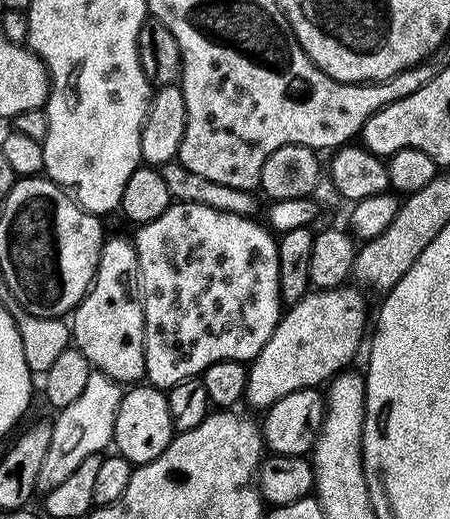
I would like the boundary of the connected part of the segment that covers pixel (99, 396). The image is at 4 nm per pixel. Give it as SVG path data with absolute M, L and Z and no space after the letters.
M91 371L80 398L72 406L64 406L53 417L52 442L48 442L48 454L40 466L37 491L45 494L56 490L84 462L84 458L105 453L111 447L116 426L116 410L122 401L124 388L118 381L100 371Z

